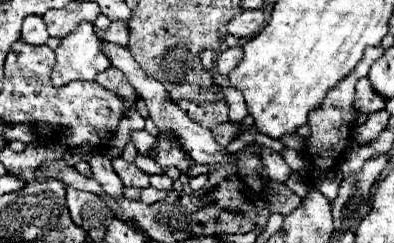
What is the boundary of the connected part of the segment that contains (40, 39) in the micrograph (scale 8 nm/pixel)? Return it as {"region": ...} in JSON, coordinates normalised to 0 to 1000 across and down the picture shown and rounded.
{"region":[[[69,66],[69,82],[58,82],[53,107],[53,165],[84,189],[104,189],[119,181],[119,123],[114,123],[114,91],[104,66]]]}

